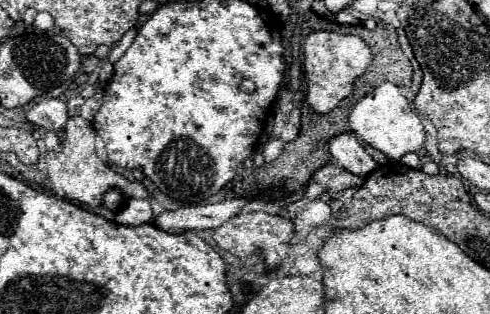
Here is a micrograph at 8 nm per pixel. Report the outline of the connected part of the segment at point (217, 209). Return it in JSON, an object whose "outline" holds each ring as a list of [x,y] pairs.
{"outline":[[[231,198],[214,204],[182,204],[176,210],[167,210],[153,220],[155,226],[171,232],[185,230],[215,230],[223,222],[237,215],[247,204],[243,198]]]}

